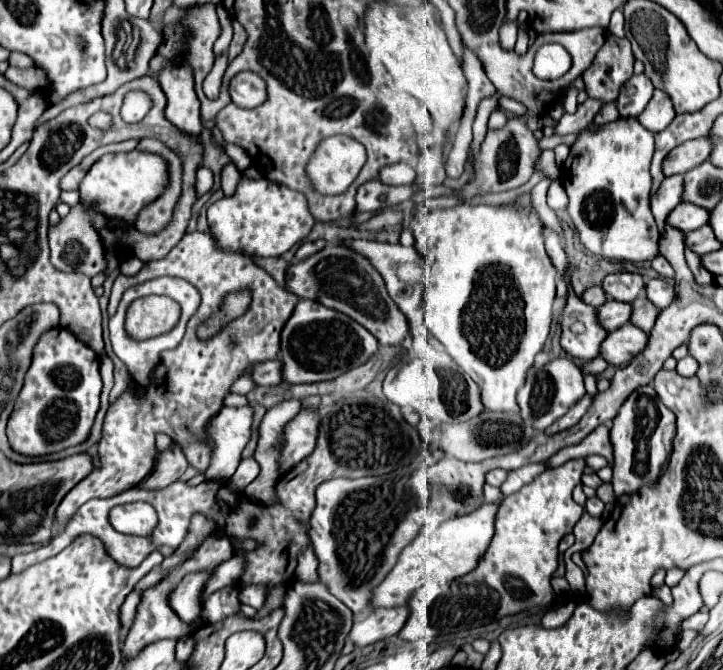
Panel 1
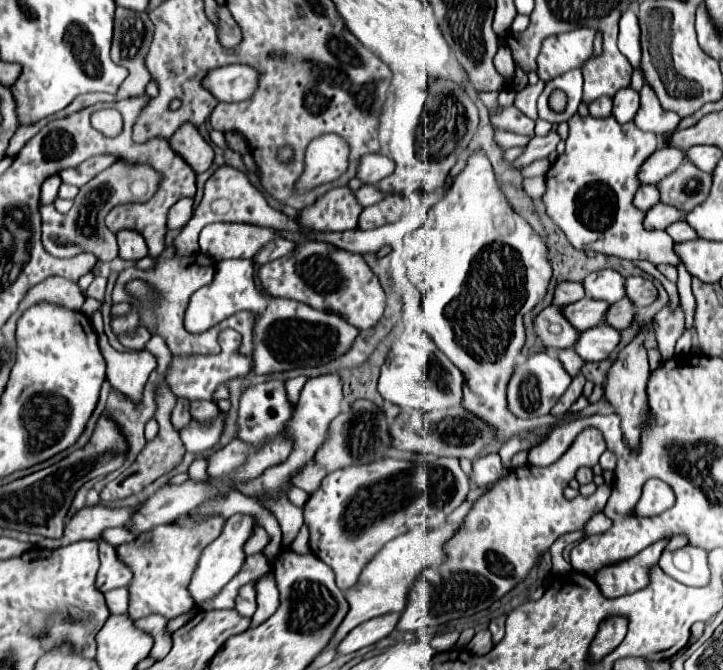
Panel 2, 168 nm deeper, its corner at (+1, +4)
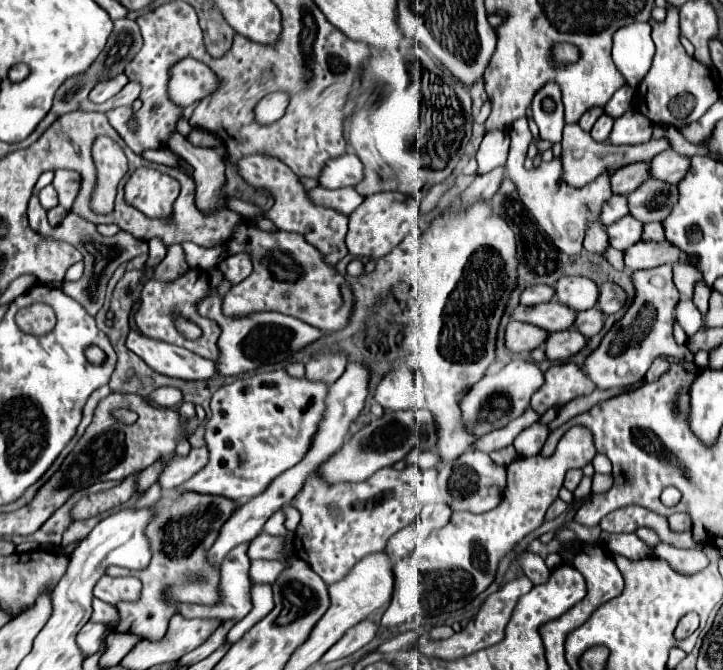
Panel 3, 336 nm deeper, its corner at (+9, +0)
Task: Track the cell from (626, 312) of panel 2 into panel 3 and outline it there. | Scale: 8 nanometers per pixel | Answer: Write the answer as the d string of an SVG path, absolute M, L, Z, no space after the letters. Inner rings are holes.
M591 308L591 310L585 310L585 312L577 312L577 318L575 318L573 326L583 336L595 336L603 326L603 318L605 316L597 308Z

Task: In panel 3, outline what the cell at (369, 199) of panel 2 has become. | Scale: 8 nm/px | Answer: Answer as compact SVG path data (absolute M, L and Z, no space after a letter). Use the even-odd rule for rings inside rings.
M313 188L313 190L307 190L307 198L309 198L313 204L337 208L337 210L341 210L343 214L351 214L351 212L363 202L363 196L359 196L359 194L355 192L355 188L341 188L341 190Z

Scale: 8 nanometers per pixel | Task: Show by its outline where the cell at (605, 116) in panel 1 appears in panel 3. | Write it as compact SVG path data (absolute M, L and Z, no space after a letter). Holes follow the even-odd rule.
M595 106L595 108L589 108L589 110L579 118L579 122L577 122L577 124L579 124L585 132L589 132L589 130L593 128L595 120L597 120L601 114L603 114L603 108L597 108L597 106Z

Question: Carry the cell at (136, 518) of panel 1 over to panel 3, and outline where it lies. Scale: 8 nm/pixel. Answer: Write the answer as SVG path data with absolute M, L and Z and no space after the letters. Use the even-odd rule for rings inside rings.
M169 494L163 496L157 504L157 518L149 522L145 528L145 536L149 538L153 558L145 570L125 570L119 566L109 566L109 576L135 576L143 582L141 598L137 602L119 602L119 624L117 632L121 634L137 634L145 640L159 642L167 634L169 618L175 614L175 608L161 600L161 590L171 586L171 594L175 602L193 602L213 606L219 602L219 570L207 562L207 552L217 540L221 526L239 506L237 502L229 502L227 498L213 494ZM191 574L199 574L201 582L189 582Z

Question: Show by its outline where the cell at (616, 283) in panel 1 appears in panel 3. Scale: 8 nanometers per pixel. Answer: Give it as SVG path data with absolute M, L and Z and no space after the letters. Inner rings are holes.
M581 276L559 278L557 284L553 286L553 290L555 290L555 298L575 312L593 308L599 298L597 284L593 280L581 278Z

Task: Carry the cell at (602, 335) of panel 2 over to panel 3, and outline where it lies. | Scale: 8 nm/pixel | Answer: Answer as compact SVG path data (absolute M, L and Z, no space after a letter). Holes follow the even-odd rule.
M575 328L547 334L547 340L545 340L545 356L549 360L565 362L573 354L577 354L585 346L585 342L587 342L587 338L583 334L579 334Z

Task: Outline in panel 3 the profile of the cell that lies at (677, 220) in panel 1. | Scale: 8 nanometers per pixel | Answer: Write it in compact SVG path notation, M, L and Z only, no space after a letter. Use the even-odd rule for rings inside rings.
M625 216L607 228L609 244L617 250L627 250L629 246L641 240L641 230L643 230L641 222L637 222L633 216Z

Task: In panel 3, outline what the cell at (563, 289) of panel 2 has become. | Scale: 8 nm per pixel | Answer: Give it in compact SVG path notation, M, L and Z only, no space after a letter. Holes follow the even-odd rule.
M529 286L521 292L521 304L525 304L525 306L549 302L551 298L553 298L553 288L549 288L549 286Z

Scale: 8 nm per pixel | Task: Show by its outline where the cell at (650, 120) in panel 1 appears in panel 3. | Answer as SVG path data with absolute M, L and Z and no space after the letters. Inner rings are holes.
M629 110L615 120L613 130L609 134L609 142L617 146L619 144L643 144L651 138L651 132L653 132L653 124L649 122L649 118L641 116L635 110Z

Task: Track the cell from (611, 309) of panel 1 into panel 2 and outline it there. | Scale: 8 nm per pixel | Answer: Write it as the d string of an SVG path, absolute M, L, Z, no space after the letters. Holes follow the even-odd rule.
M581 298L579 302L563 306L565 318L579 332L585 332L585 330L605 322L605 310L609 310L609 304L601 302L601 300L593 300L593 298Z

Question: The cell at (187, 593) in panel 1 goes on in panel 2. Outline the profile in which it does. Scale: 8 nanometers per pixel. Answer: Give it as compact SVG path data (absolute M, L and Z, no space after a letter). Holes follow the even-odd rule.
M235 514L229 520L225 520L221 536L203 550L203 554L199 558L199 564L197 564L195 572L193 572L193 578L189 582L189 592L191 592L193 600L195 600L195 608L197 610L201 610L201 604L205 600L213 598L237 574L237 570L241 570L241 566L245 562L243 544L249 538L253 526L255 526L255 520L251 516L247 516L247 514Z

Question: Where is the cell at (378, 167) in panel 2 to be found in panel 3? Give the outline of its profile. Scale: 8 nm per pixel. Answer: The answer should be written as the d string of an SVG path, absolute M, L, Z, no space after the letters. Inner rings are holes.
M343 154L341 158L331 158L329 164L325 164L325 170L321 172L321 178L317 178L321 188L337 190L345 186L355 186L363 178L363 164L353 154Z

